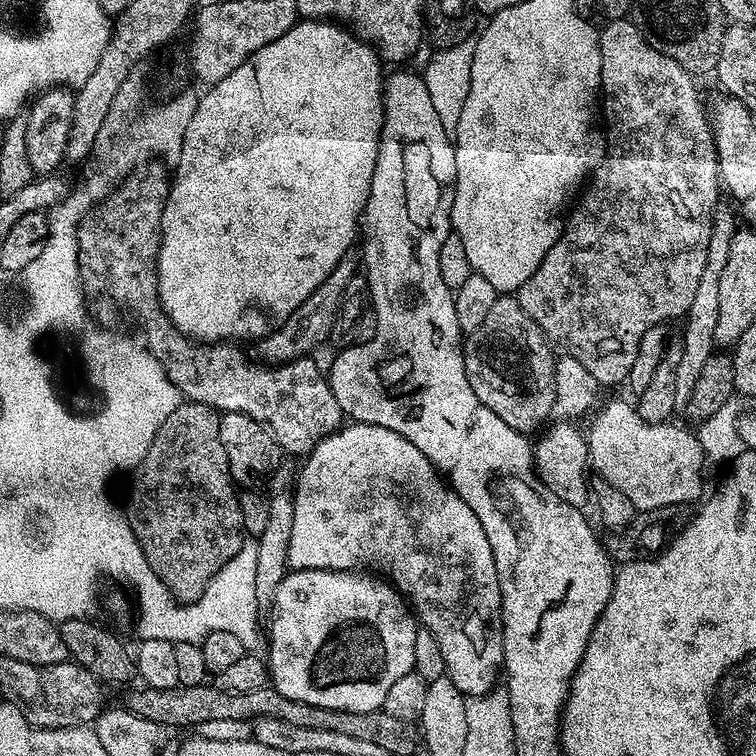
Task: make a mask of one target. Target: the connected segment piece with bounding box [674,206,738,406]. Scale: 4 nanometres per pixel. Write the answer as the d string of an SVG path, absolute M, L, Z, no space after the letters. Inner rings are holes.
M717 207L712 219L710 254L706 254L706 270L702 270L702 279L698 282L694 302L690 302L688 312L682 317L684 333L679 337L682 342L682 362L678 362L678 370L674 374L674 398L680 406L687 405L690 394L694 394L694 386L702 374L702 366L706 366L706 358L710 358L717 347L714 326L718 326L718 278L722 278L726 258L730 258L730 242L738 231L738 223L736 224L735 218L732 217L731 210L724 207Z

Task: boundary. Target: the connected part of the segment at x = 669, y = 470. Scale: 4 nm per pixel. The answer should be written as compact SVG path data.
M612 400L593 418L592 429L586 432L591 467L597 468L603 479L626 494L628 501L640 512L654 511L656 508L667 509L670 504L688 504L691 500L701 499L706 457L700 445L700 437L695 431L687 432L672 423L648 424L636 413L631 403Z

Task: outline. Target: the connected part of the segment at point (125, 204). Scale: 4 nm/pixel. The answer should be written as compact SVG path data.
M160 162L141 163L84 217L78 230L81 261L86 265L87 271L89 268L104 283L105 290L118 303L128 304L129 310L144 323L143 335L148 347L160 359L170 382L174 382L185 401L205 404L221 414L244 412L264 425L287 455L289 452L292 456L300 456L299 458L307 457L309 452L316 449L318 442L326 439L331 432L337 431L342 424L338 398L334 398L327 375L323 371L320 373L315 359L292 360L289 364L279 366L265 366L259 362L248 364L243 350L240 349L243 347L239 343L206 344L189 340L175 328L160 306L160 296L156 292L156 255L160 253L160 223L170 183L169 169L163 167L167 168Z

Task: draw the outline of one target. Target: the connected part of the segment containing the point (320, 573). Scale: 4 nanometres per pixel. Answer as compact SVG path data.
M297 568L289 570L282 578L278 586L278 594L274 594L274 606L266 616L266 648L268 644L268 656L266 655L266 667L270 677L271 687L278 690L286 698L294 698L298 702L310 702L310 706L322 706L330 710L346 710L347 712L379 712L386 702L386 694L390 686L402 678L402 674L414 669L414 638L418 621L407 599L401 596L387 579L376 574L363 576L363 571L349 570L310 570L309 568Z

